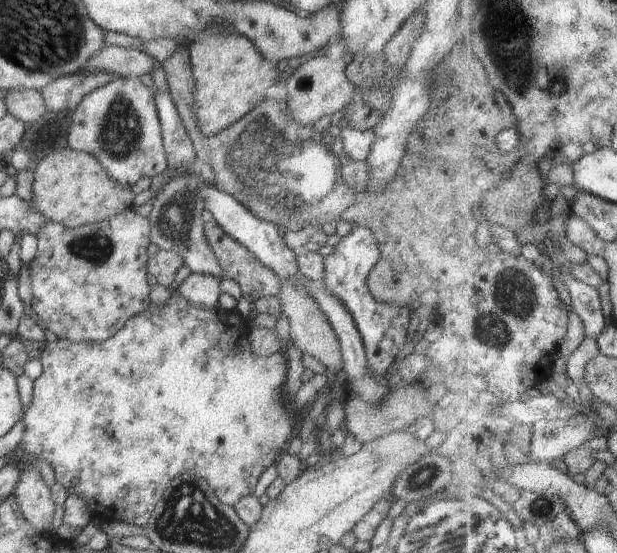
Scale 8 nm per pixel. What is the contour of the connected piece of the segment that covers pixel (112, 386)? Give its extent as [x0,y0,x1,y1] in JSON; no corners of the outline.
[20,286,298,528]

